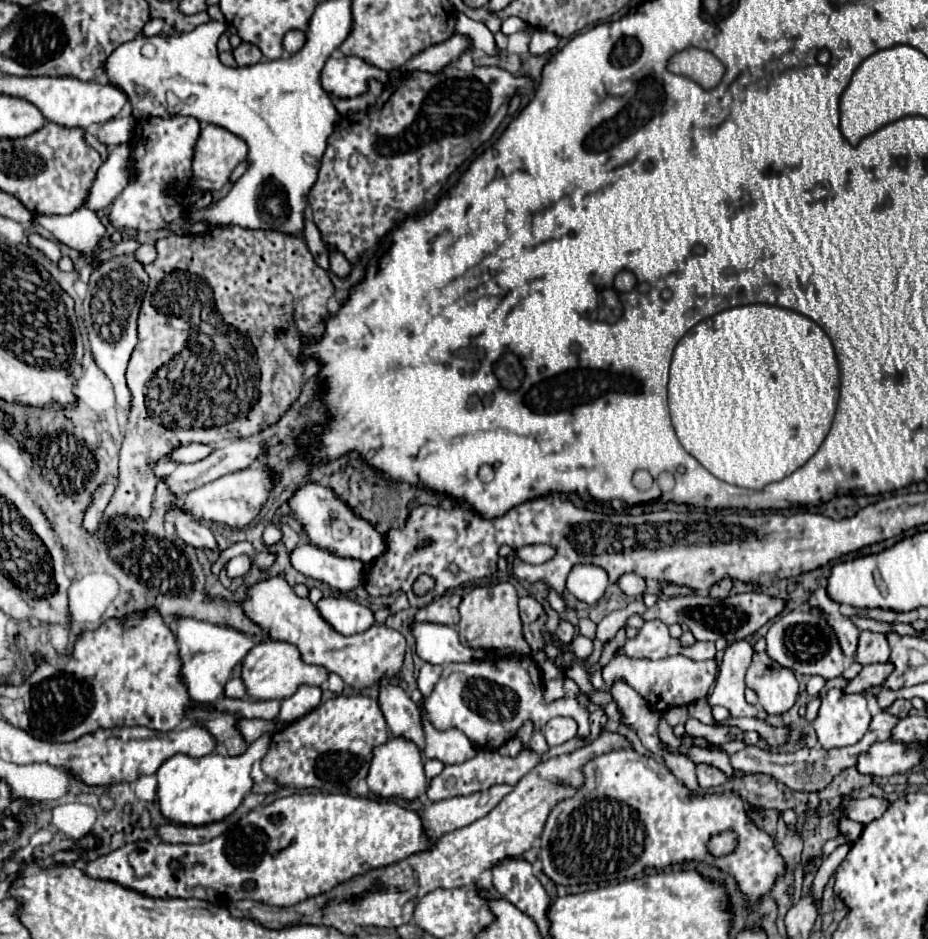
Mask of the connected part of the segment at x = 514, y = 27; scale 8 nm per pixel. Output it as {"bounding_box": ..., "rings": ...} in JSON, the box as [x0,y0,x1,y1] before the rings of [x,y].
{"bounding_box":[502,17,526,35],"rings":[[[508,17],[502,21],[502,33],[504,35],[512,35],[512,33],[518,33],[518,31],[524,31],[526,23],[520,19],[520,17]]]}

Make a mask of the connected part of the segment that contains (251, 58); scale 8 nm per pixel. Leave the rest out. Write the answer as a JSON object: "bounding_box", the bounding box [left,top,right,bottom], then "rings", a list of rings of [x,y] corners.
{"bounding_box":[234,43,262,65],"rings":[[[240,43],[234,49],[234,59],[238,65],[254,65],[262,59],[262,51],[252,43]]]}

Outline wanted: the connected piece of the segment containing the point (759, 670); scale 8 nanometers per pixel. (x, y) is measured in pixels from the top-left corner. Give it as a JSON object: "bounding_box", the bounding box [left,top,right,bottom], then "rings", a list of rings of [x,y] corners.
{"bounding_box":[746,653,798,715],"rings":[[[756,653],[746,673],[746,687],[750,687],[768,715],[782,715],[790,711],[798,699],[798,681],[790,669],[776,665],[766,653]]]}

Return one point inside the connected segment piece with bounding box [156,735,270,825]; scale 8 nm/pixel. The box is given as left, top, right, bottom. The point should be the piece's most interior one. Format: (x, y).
(191, 791)

